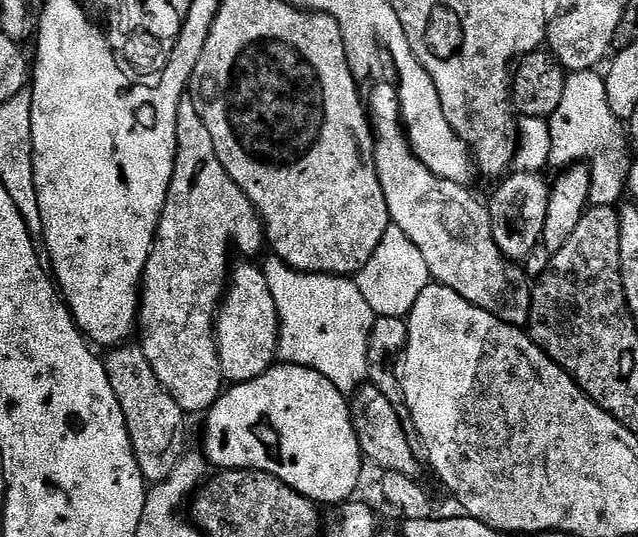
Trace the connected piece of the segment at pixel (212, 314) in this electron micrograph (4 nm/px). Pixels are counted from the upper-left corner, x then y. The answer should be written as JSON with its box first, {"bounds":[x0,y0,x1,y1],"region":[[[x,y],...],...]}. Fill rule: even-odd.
{"bounds":[140,102,264,413],"region":[[[185,102],[186,103],[182,103],[178,107],[178,123],[176,122],[176,150],[174,152],[174,172],[172,173],[172,177],[170,178],[170,184],[168,185],[168,191],[166,193],[166,204],[164,205],[164,209],[162,210],[162,216],[158,218],[158,231],[154,236],[153,246],[150,249],[150,256],[148,257],[148,261],[146,262],[146,267],[142,270],[142,282],[140,284],[140,327],[142,323],[142,345],[140,344],[140,352],[144,356],[144,358],[147,359],[147,363],[151,367],[151,369],[154,370],[154,376],[157,377],[158,382],[161,383],[163,390],[165,390],[172,399],[174,399],[175,404],[178,405],[182,411],[185,411],[187,413],[193,413],[193,411],[205,413],[209,411],[210,407],[216,402],[218,396],[221,395],[224,390],[222,368],[218,365],[218,345],[216,342],[216,312],[224,298],[224,292],[228,286],[228,272],[232,267],[232,262],[230,263],[230,243],[235,243],[235,245],[238,246],[244,254],[246,254],[243,256],[250,257],[250,254],[252,254],[253,251],[257,249],[258,242],[260,244],[263,242],[264,228],[262,225],[262,220],[258,217],[258,212],[255,211],[254,206],[250,204],[250,198],[248,198],[248,196],[246,196],[245,193],[243,193],[243,191],[241,191],[241,189],[237,185],[235,185],[235,183],[232,181],[232,177],[228,177],[228,173],[224,169],[224,165],[216,157],[216,149],[214,148],[214,145],[212,143],[212,137],[208,137],[208,129],[202,121],[202,115],[200,113],[196,113],[193,102]]]}

